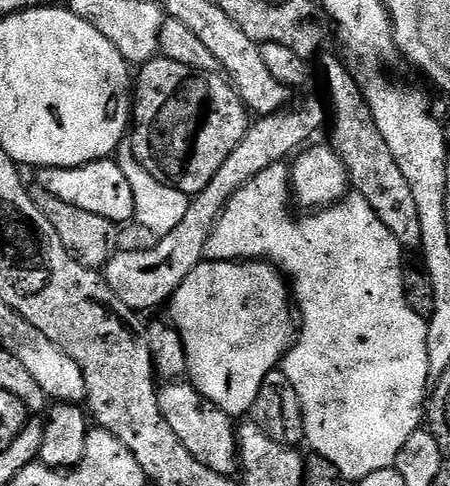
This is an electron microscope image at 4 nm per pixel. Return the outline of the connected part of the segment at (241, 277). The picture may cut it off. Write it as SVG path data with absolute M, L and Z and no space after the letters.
M204 261L184 277L168 304L169 318L184 341L188 357L188 379L197 391L225 415L245 416L264 385L264 377L279 366L291 345L296 342L296 311L287 280L273 263L265 261L235 261L219 263Z

